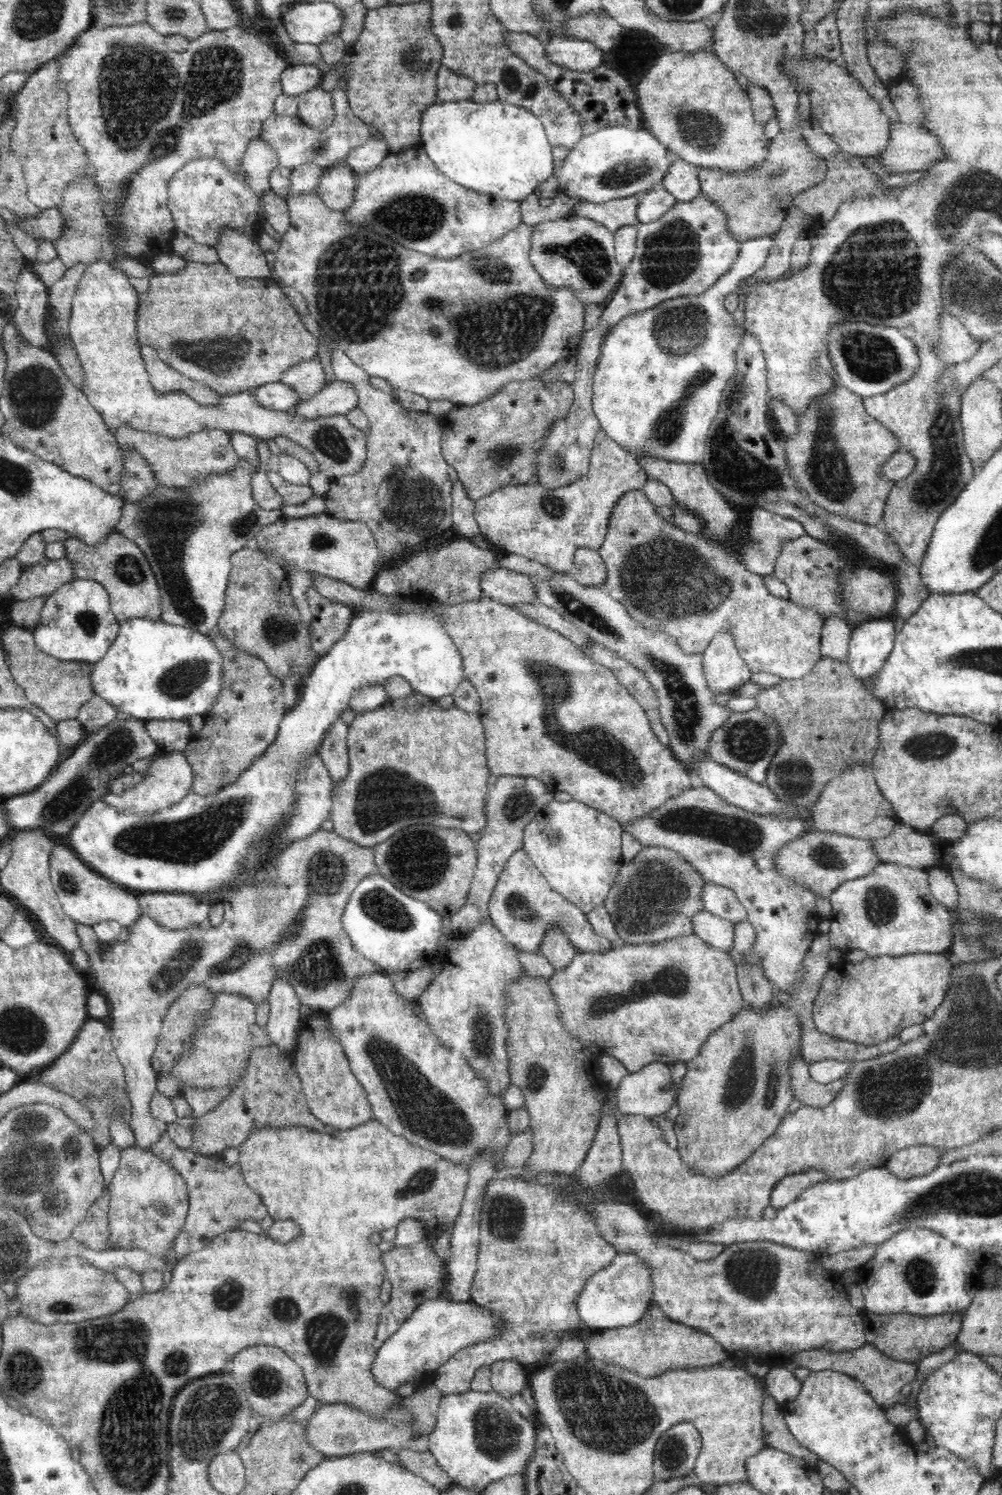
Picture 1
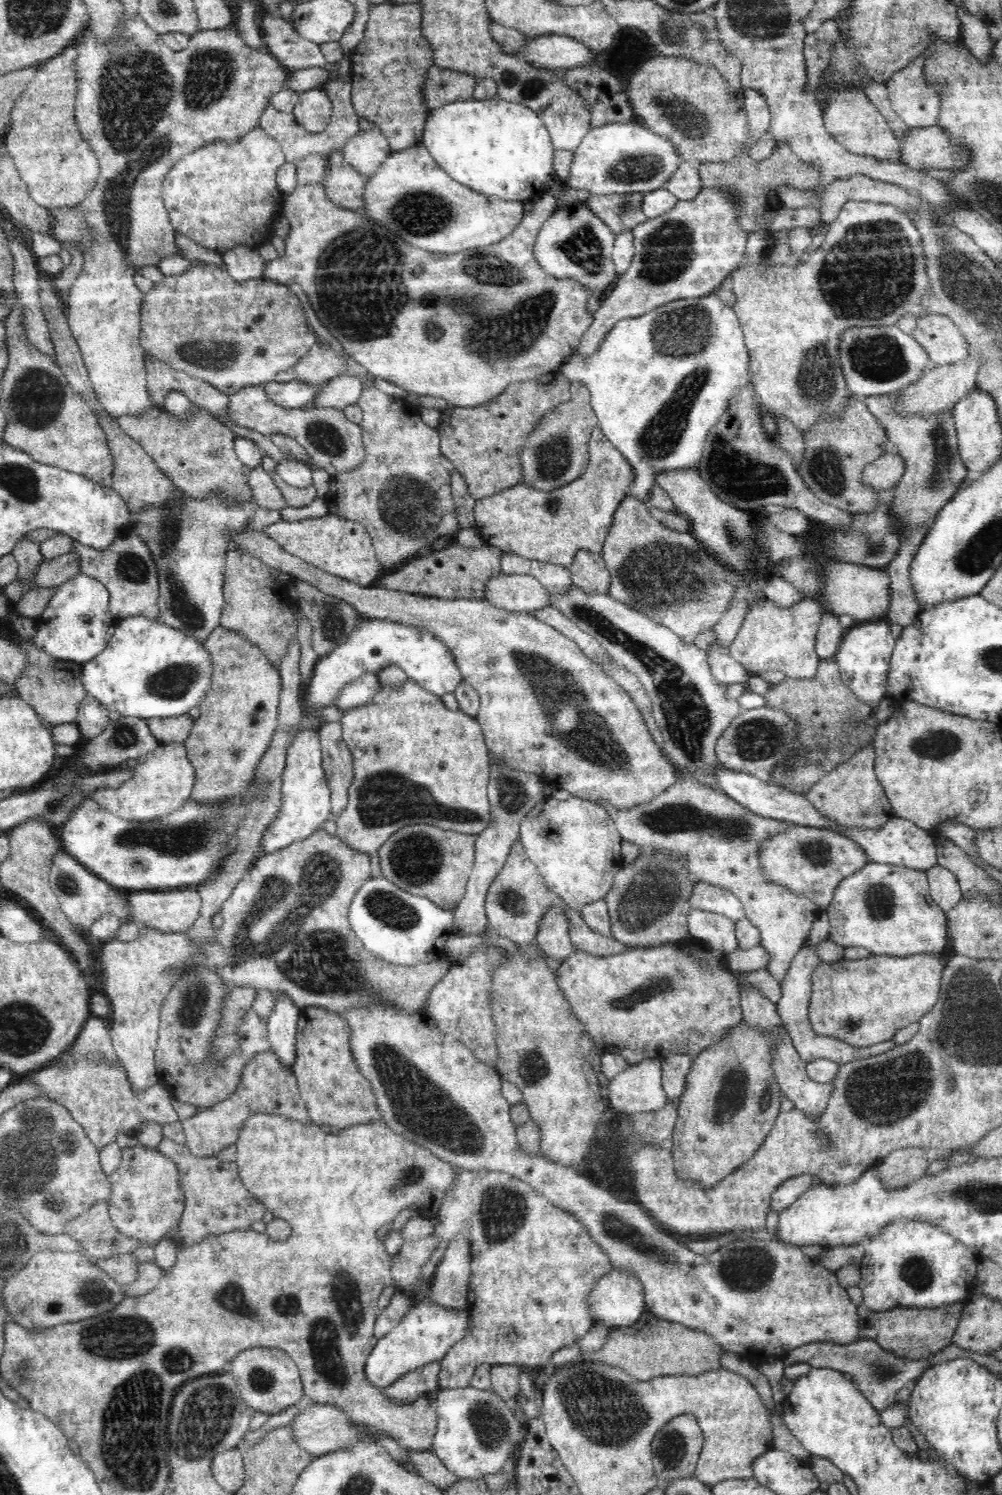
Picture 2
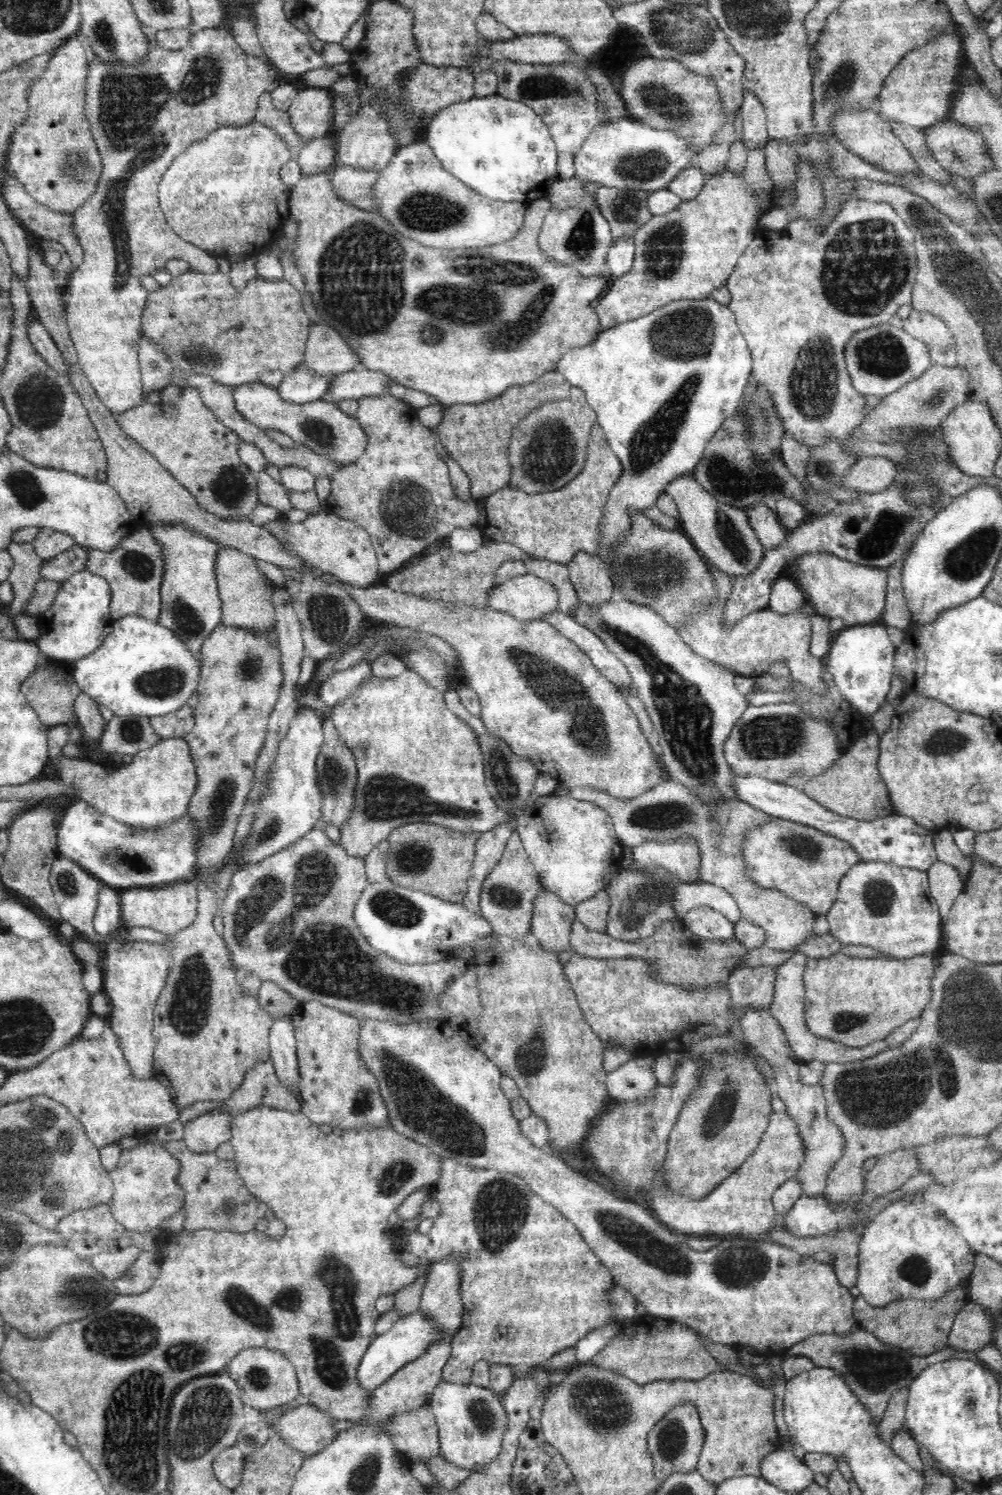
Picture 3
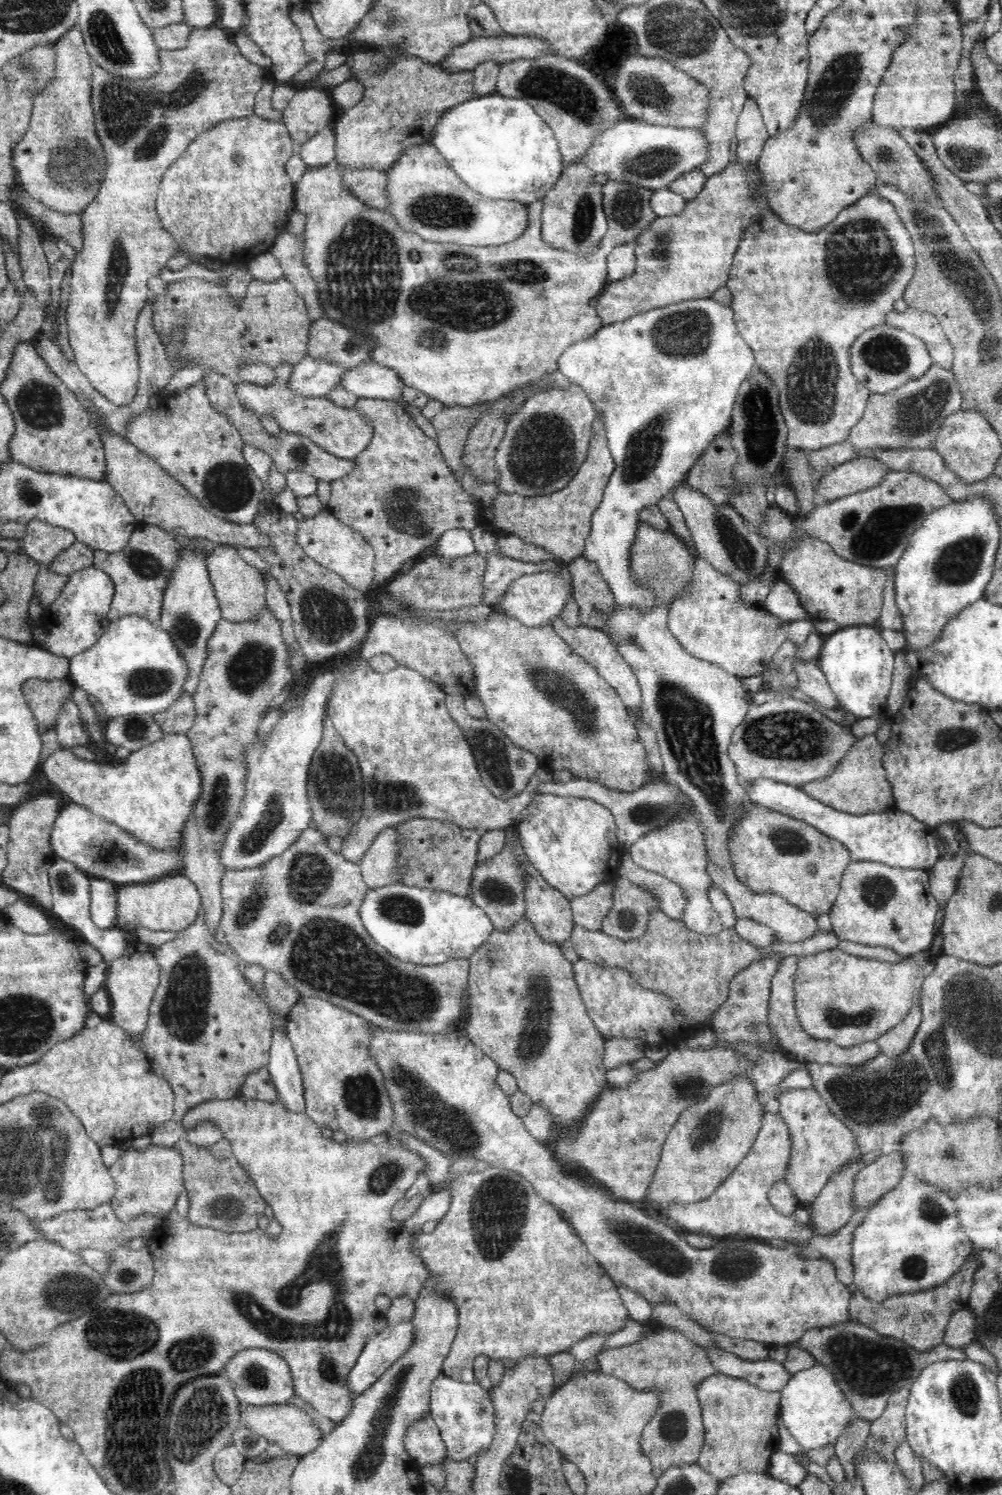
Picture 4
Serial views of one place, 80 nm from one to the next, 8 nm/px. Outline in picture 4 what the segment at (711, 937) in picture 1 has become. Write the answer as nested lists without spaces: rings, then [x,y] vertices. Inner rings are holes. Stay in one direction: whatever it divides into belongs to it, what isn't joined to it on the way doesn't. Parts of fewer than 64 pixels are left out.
[[[682,808],[670,822],[644,834],[627,851],[638,866],[666,877],[684,890],[688,902],[682,920],[690,930],[712,936],[727,929],[720,920],[720,915],[714,910],[707,893],[713,883],[706,870],[707,850],[703,827],[700,819],[689,808]]]

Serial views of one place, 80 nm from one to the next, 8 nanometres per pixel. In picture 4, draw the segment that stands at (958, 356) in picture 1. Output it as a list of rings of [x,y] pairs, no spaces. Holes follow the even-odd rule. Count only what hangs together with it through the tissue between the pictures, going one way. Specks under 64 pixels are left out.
[[[909,306],[903,313],[892,310],[886,316],[885,324],[917,336],[926,343],[932,362],[948,370],[953,368],[953,344],[946,336],[940,321],[932,313]]]

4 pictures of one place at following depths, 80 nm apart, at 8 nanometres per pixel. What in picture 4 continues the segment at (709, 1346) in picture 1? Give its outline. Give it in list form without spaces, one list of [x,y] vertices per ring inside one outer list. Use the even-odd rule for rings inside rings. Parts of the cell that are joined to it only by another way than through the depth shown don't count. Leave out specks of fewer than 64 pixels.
[[[651,1318],[643,1323],[630,1319],[620,1330],[608,1336],[597,1354],[597,1360],[589,1368],[578,1368],[580,1374],[588,1372],[601,1372],[620,1378],[640,1391],[656,1391],[660,1393],[660,1408],[652,1416],[652,1420],[642,1430],[642,1453],[651,1460],[653,1475],[660,1478],[664,1471],[672,1466],[690,1466],[696,1463],[702,1454],[705,1443],[705,1426],[703,1425],[703,1414],[697,1397],[697,1386],[709,1376],[717,1373],[708,1353],[693,1339],[689,1339],[679,1330],[662,1325]]]

